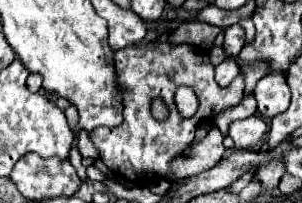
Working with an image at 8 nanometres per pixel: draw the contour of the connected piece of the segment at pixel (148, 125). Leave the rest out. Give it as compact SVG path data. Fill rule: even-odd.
M168 29L157 40L160 46L126 46L114 52L114 66L116 66L116 80L120 86L122 102L124 102L124 122L116 128L96 128L90 132L90 140L100 152L100 160L118 176L126 178L132 184L150 184L156 178L170 178L172 176L172 160L176 160L192 142L196 124L202 120L210 120L218 116L222 110L236 106L242 100L244 92L244 74L234 78L230 86L222 88L214 80L214 66L208 60L208 54L196 52L190 44L170 46L166 40L174 30ZM180 86L188 86L196 92L200 100L198 112L192 118L182 118L174 104L174 92ZM154 96L160 96L166 106L170 108L170 118L158 122L152 118L148 104Z

